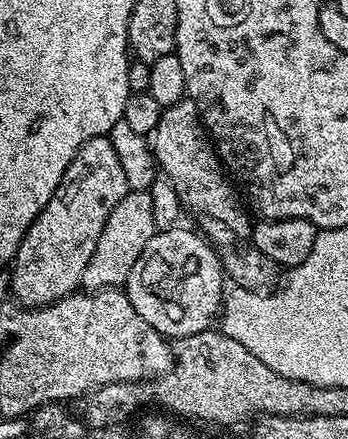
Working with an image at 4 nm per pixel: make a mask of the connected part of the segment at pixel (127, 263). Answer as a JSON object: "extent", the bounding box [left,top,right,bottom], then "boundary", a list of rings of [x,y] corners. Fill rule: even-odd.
{"extent":[80,190,157,292],"boundary":[[[130,190],[123,200],[119,200],[119,204],[115,204],[111,216],[107,216],[107,224],[103,224],[103,232],[99,232],[99,244],[91,260],[87,260],[80,289],[92,292],[124,287],[125,281],[131,276],[131,268],[135,268],[135,260],[143,256],[143,248],[147,248],[157,231],[148,190]]]}

